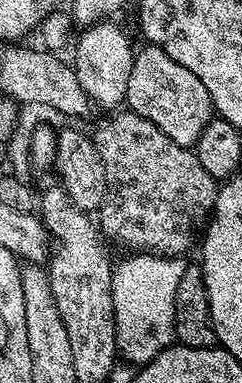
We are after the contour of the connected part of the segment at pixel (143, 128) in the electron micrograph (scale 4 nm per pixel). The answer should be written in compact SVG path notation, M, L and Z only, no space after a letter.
M116 111L109 117L112 118L105 125L97 127L94 140L98 159L102 159L102 167L106 171L107 196L124 200L124 206L117 211L112 221L116 228L112 233L113 239L120 245L129 245L132 251L158 253L161 257L184 255L195 241L197 244L198 234L212 216L212 210L216 207L218 181L202 167L191 148L179 146L142 115L131 111Z

